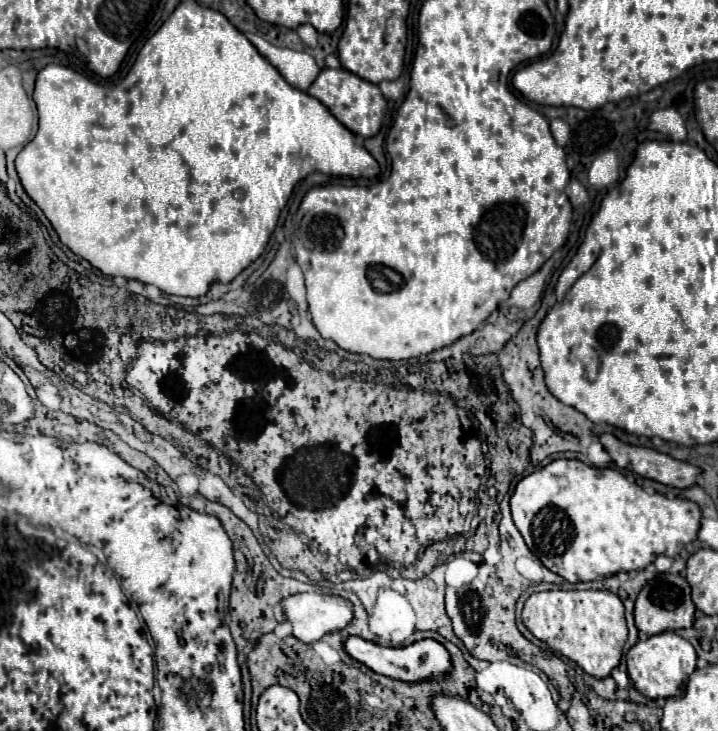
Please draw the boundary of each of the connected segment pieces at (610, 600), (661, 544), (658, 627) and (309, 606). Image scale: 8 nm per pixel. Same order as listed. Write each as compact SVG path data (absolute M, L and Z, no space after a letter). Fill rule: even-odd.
M550 590L532 594L524 604L522 620L538 640L576 662L594 678L610 676L612 668L620 664L622 646L628 638L624 604L606 590Z
M554 460L548 466L524 476L510 498L510 510L516 528L532 554L564 580L590 582L616 572L634 572L646 568L658 556L678 556L692 542L700 528L698 504L682 497L669 498L659 492L642 490L635 478L617 468L594 468L582 460Z
M658 574L652 578L636 598L636 628L648 636L664 630L690 628L694 622L694 602L690 598L690 586L680 574Z
M304 592L304 594L294 594L286 600L282 600L286 620L292 624L292 634L306 642L318 642L322 636L330 632L340 632L344 630L352 620L354 620L354 608L350 600L342 600L342 596L332 596L332 594L318 594L318 592Z

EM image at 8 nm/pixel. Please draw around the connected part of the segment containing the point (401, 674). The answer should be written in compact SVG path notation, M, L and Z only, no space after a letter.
M352 636L346 640L346 652L352 658L356 658L358 662L364 662L376 674L382 674L382 676L388 676L394 680L402 680L402 682L438 680L438 678L444 678L452 672L452 660L450 660L448 650L440 642L430 640L430 638L418 640L410 646L380 646L376 642Z

